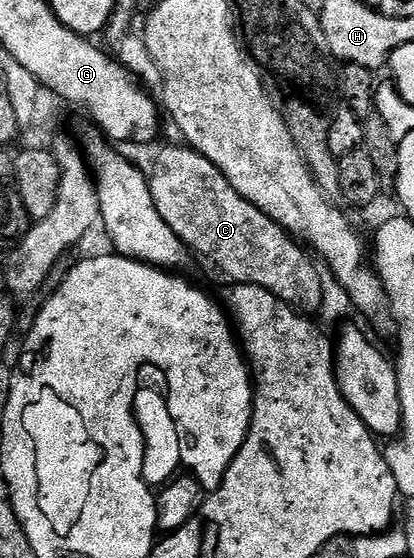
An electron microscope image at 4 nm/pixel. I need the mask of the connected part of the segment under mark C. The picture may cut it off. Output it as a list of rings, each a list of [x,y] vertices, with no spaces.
[[[186,145],[165,147],[167,148],[155,159],[155,168],[149,171],[153,201],[157,205],[157,213],[165,217],[165,225],[169,225],[169,229],[173,229],[173,233],[177,233],[180,241],[186,243],[194,254],[196,251],[197,254],[204,255],[209,262],[216,263],[231,281],[261,285],[261,289],[269,289],[273,297],[300,312],[318,312],[322,305],[322,277],[320,268],[315,268],[316,260],[278,223],[274,223],[249,201],[245,201],[245,197],[241,197],[241,193],[237,193],[237,189],[229,185],[221,169],[217,169],[217,165],[209,162],[200,151],[194,151]]]

